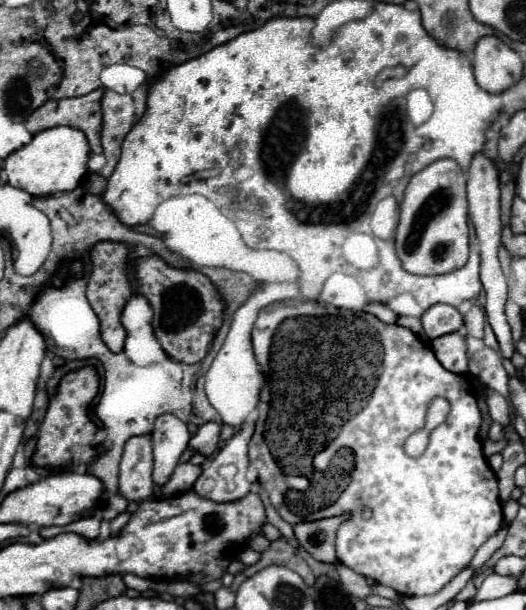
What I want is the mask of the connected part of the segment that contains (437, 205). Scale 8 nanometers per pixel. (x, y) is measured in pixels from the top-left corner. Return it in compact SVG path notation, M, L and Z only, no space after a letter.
M439 159L413 175L401 203L395 247L403 267L415 275L443 275L467 263L469 227L467 227L467 177L453 159Z

